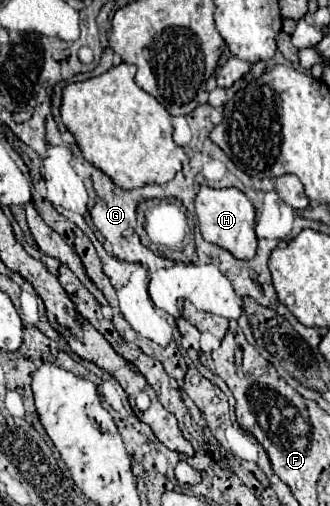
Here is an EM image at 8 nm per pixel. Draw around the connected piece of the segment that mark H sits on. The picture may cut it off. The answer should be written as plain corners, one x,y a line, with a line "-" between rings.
206,185
200,187
196,199
196,215
198,215
198,225
202,231
202,237
208,243
214,243
226,251
230,251
236,259
252,259
256,255
258,239
254,233
254,217
256,209
250,203
250,199
240,191
240,189
210,189

